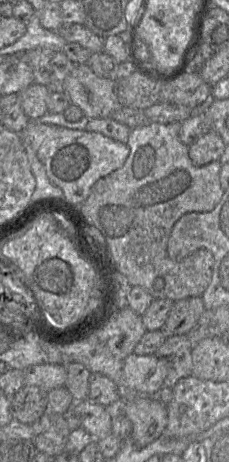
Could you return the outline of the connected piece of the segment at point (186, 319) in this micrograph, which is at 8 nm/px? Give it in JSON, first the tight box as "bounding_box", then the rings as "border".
{"bounding_box":[161,297,206,337],"border":[[[202,297],[175,301],[161,330],[167,337],[186,335],[206,310]]]}

